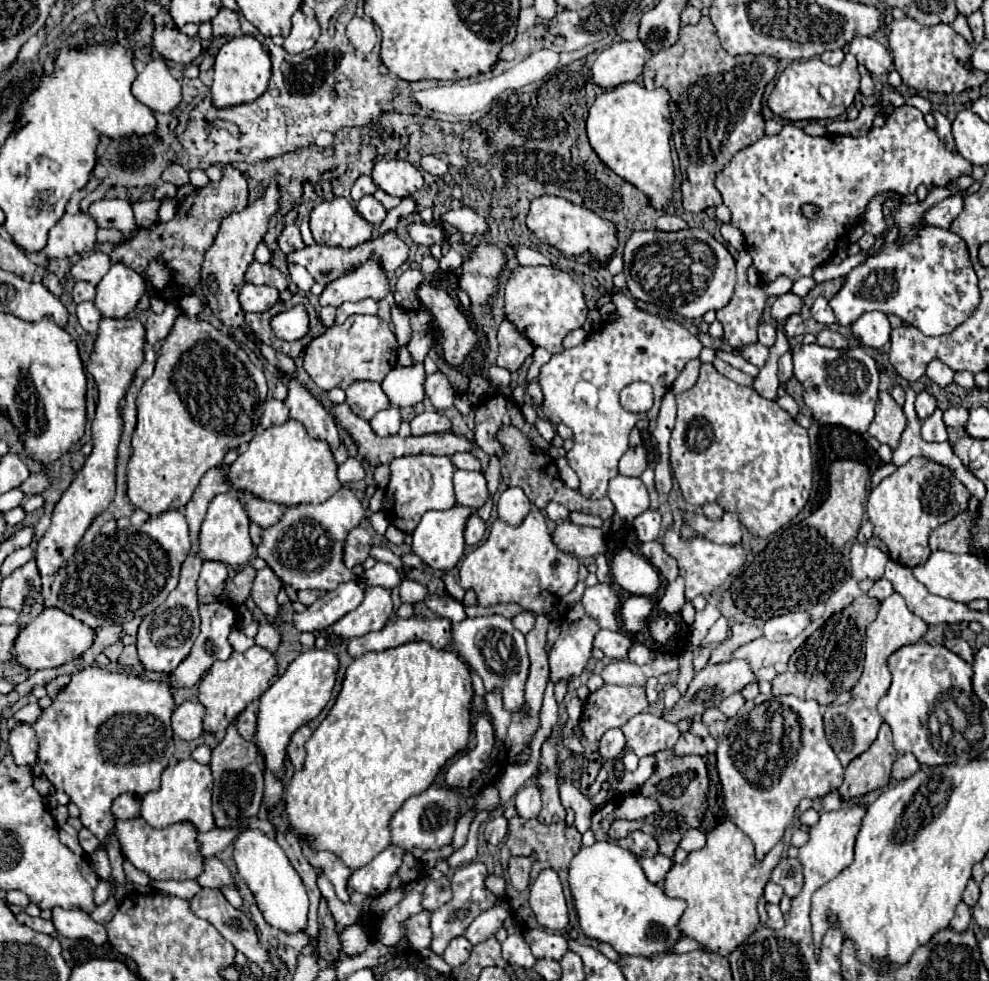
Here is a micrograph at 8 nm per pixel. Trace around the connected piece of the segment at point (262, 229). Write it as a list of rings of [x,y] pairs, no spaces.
[[[268,186],[260,200],[246,206],[240,214],[226,216],[214,244],[210,246],[202,262],[202,294],[206,298],[206,304],[224,326],[238,328],[248,338],[254,338],[254,334],[244,322],[244,310],[238,302],[238,292],[244,286],[244,272],[254,260],[254,250],[268,230],[268,220],[278,210],[278,198],[278,186]]]

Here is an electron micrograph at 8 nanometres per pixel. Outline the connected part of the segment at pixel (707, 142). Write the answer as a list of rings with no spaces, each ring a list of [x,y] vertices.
[[[702,16],[694,26],[682,26],[680,38],[674,46],[660,50],[658,54],[650,56],[644,66],[644,86],[652,88],[666,88],[670,94],[670,116],[672,116],[672,138],[680,158],[682,170],[682,200],[684,208],[690,212],[702,212],[710,206],[722,204],[722,196],[714,186],[716,174],[730,162],[730,158],[740,152],[742,148],[754,144],[758,138],[764,136],[764,118],[762,118],[762,94],[766,82],[774,78],[778,64],[770,56],[728,56],[718,42],[714,24],[708,16]]]

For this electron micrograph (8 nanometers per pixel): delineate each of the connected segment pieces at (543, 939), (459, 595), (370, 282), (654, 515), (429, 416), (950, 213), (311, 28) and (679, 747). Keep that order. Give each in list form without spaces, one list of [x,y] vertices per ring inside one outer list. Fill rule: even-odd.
[[[534,928],[532,932],[524,932],[524,938],[528,940],[532,954],[536,958],[560,960],[568,952],[568,938],[562,934],[548,932],[544,928]]]
[[[449,572],[444,573],[442,580],[449,595],[452,595],[456,601],[462,602],[465,590],[458,584],[457,580]]]
[[[368,260],[364,268],[330,282],[320,296],[320,306],[340,306],[342,302],[360,302],[366,298],[382,300],[386,294],[386,274],[380,272],[380,264],[376,264],[376,260]]]
[[[644,512],[634,520],[634,532],[640,542],[652,542],[660,538],[660,512]]]
[[[422,412],[410,422],[414,436],[432,434],[432,432],[450,432],[450,426],[452,426],[450,420],[440,412]]]
[[[956,192],[954,196],[948,196],[932,212],[928,212],[928,224],[940,224],[940,228],[950,228],[954,218],[962,212],[964,208],[964,194]]]
[[[300,10],[292,16],[292,32],[284,40],[284,50],[290,54],[304,52],[314,46],[316,38],[320,36],[320,26],[314,18],[306,18]]]
[[[682,734],[678,738],[678,742],[670,748],[670,752],[674,756],[688,756],[688,754],[698,754],[698,756],[706,756],[706,746],[702,742],[702,738],[694,736],[694,734]]]

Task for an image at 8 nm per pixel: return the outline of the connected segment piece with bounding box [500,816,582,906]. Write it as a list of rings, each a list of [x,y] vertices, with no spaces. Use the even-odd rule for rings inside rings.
[[[514,816],[508,822],[508,840],[502,846],[500,862],[502,864],[508,864],[508,858],[510,856],[532,856],[534,858],[534,866],[532,866],[530,882],[534,882],[536,876],[544,868],[556,870],[558,876],[562,878],[562,886],[564,886],[564,892],[566,892],[566,898],[568,898],[568,906],[570,906],[572,896],[570,896],[570,890],[568,890],[568,868],[570,868],[570,860],[574,858],[574,854],[580,848],[582,848],[582,844],[580,844],[580,832],[574,826],[572,828],[566,828],[564,822],[546,826],[546,824],[540,824],[538,820],[522,820],[520,816]]]

